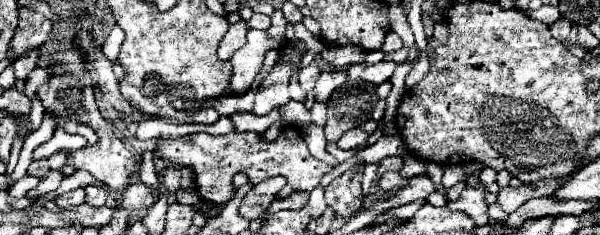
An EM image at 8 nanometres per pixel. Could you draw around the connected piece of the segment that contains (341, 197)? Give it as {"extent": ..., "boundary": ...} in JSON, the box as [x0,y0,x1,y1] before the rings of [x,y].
{"extent":[325,163,363,217],"boundary":[[[363,163],[351,167],[325,187],[325,201],[337,215],[347,217],[361,207],[363,201],[361,177],[363,177]]]}

